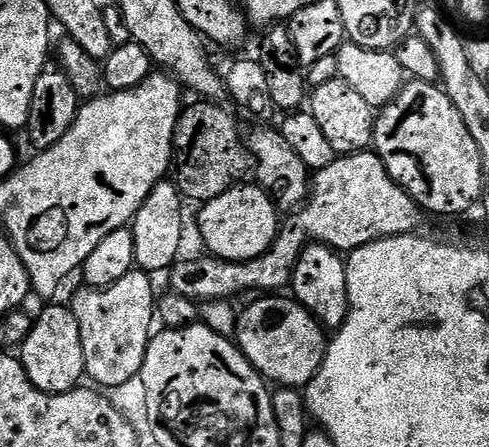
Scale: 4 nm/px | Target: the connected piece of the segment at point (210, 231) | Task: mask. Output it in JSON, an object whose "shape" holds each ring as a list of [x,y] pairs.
{"shape":[[[259,186],[231,188],[226,194],[207,201],[200,212],[198,225],[206,249],[213,257],[221,260],[253,260],[268,249],[276,240],[278,231],[278,209],[267,192]]]}

